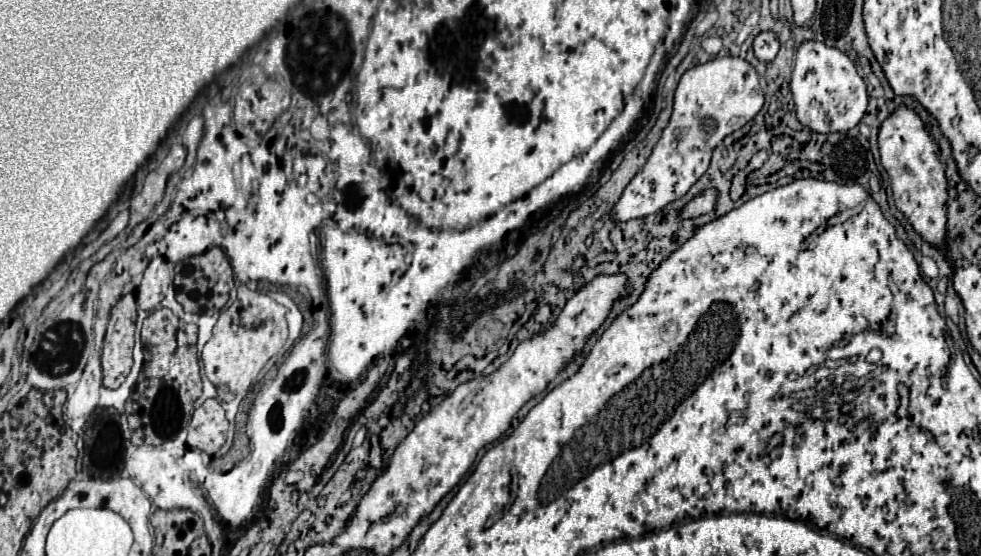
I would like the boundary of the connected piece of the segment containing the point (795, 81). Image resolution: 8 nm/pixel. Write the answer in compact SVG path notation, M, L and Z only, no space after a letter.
M804 40L798 48L790 89L796 102L798 120L820 134L852 130L864 116L869 101L867 86L853 61L840 50L814 40Z

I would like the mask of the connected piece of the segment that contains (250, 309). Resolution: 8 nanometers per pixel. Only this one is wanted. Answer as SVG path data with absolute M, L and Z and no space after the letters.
M248 286L238 288L238 298L222 310L218 324L214 326L214 334L202 350L204 372L218 390L220 402L234 400L240 392L246 392L264 364L282 350L288 340L288 324L284 314L286 308L270 296L254 292Z

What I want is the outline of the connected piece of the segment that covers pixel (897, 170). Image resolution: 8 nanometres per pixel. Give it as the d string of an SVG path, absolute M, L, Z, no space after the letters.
M900 106L878 134L880 158L892 182L896 208L908 218L918 234L930 244L944 244L946 232L946 176L944 164L938 160L938 148L924 130L920 116L914 110Z

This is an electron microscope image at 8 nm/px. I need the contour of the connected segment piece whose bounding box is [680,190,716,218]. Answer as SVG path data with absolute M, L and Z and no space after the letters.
M706 190L704 194L696 196L684 210L682 210L682 218L696 218L700 214L706 214L714 208L714 202L716 202L716 192L714 190Z

